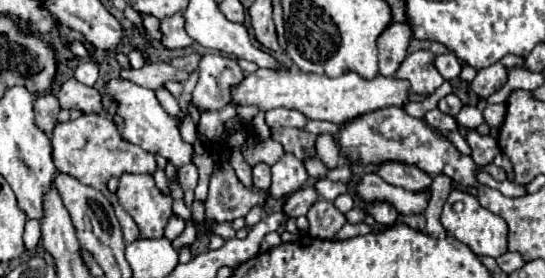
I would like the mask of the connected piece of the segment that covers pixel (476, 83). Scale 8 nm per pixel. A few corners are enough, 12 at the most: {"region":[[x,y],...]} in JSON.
{"region":[[496,62],[478,70],[470,86],[488,98],[504,86],[506,66]]}

